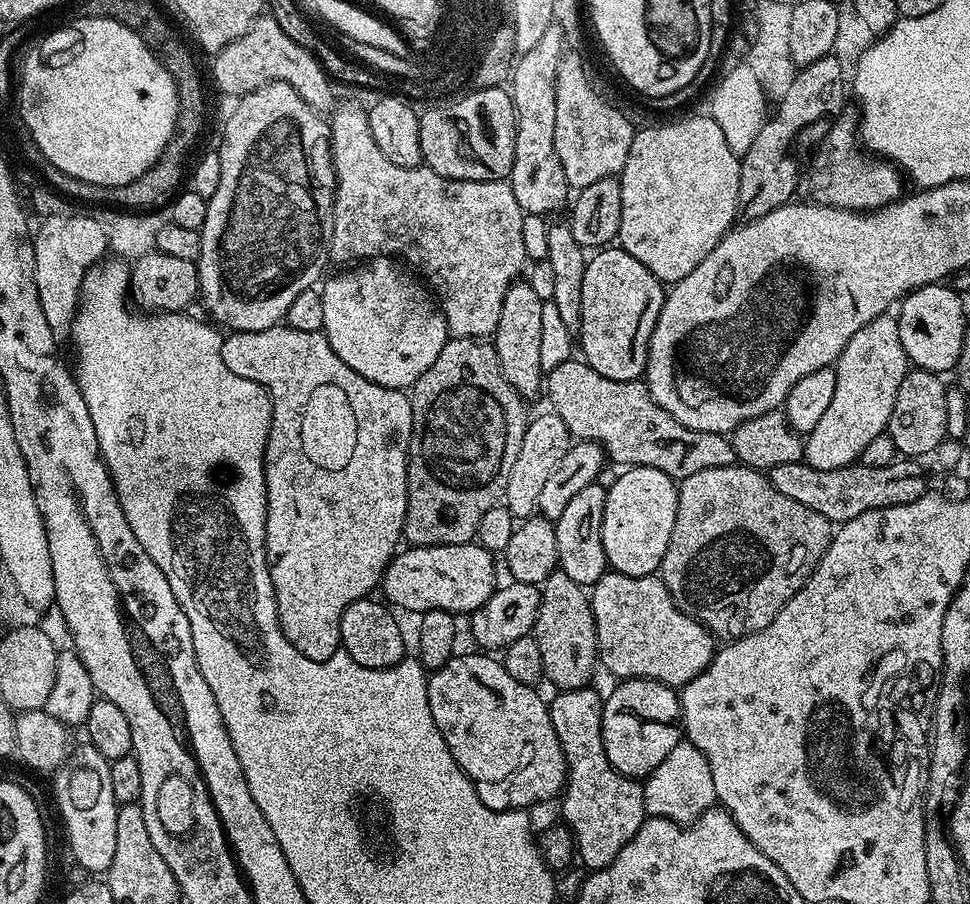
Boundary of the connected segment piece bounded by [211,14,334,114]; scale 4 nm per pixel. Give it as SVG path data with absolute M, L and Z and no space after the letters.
M275 15L259 16L250 26L250 30L242 34L242 38L221 48L211 57L211 60L213 82L226 95L232 96L231 98L239 98L247 92L254 91L255 88L261 88L263 84L271 84L273 80L277 80L294 86L294 90L302 94L304 101L321 114L327 113L333 107L334 84L328 73L306 49L298 46L294 38L290 38L290 34L286 34L286 30L282 30L279 19Z

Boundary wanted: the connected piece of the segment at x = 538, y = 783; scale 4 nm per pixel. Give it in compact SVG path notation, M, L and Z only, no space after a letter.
M488 654L460 655L453 655L428 677L430 714L454 762L458 762L468 779L475 784L478 798L482 798L486 807L495 812L528 810L531 804L540 804L543 800L555 801L563 793L568 767L558 734L554 734L554 722L550 722L546 700L536 693L535 687L510 678L499 659L491 660Z

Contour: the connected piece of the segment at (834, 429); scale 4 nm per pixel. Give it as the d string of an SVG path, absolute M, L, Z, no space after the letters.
M885 314L874 318L850 342L846 342L846 350L836 359L836 377L834 378L834 398L830 398L830 407L822 414L818 426L807 433L804 440L803 463L814 466L814 470L838 470L847 464L859 461L862 450L870 446L871 440L885 435L890 422L890 410L894 410L894 398L898 398L898 386L902 386L902 378L910 371L910 361L906 350L902 350L902 338L898 338L898 322L896 316Z

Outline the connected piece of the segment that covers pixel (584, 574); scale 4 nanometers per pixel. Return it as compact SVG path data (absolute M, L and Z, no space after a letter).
M594 483L574 494L566 510L562 510L562 514L554 521L558 568L581 586L597 584L609 571L606 550L602 546L602 514L605 510L606 489Z

